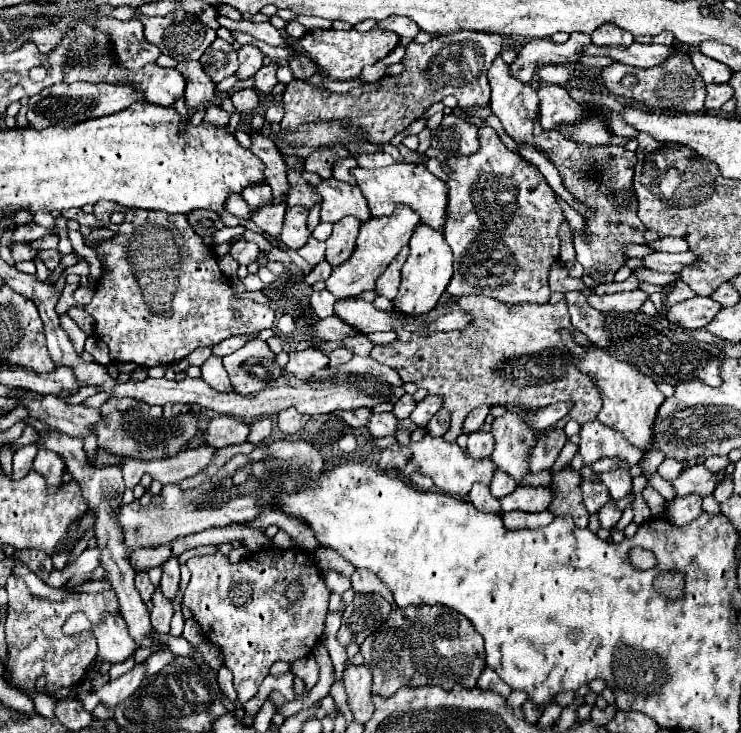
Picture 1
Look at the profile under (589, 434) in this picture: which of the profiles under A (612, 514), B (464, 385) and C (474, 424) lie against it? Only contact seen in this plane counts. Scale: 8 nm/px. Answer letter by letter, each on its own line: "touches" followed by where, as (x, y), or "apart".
A: apart
B: touches (588, 421)
C: apart

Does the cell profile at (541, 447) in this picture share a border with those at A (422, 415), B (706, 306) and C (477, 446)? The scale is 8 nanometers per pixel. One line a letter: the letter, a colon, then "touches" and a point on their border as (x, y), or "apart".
A: apart
B: apart
C: apart

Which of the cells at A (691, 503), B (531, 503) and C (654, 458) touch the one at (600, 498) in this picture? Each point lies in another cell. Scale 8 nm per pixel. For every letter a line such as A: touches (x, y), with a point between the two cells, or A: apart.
A: apart
B: apart
C: apart

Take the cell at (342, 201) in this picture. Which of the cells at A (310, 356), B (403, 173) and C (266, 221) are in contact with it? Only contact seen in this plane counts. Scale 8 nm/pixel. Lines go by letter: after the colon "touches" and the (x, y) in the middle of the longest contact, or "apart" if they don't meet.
A: apart
B: touches (365, 199)
C: apart

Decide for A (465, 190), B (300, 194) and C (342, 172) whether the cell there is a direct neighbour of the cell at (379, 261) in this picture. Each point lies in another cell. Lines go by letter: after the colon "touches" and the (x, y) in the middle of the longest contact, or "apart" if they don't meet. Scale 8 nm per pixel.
A: apart
B: apart
C: apart

